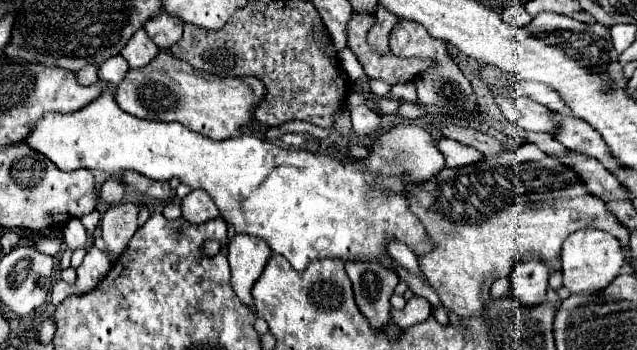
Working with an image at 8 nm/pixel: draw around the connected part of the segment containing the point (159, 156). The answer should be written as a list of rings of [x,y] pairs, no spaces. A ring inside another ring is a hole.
[[[104,89],[104,93],[100,93],[100,97],[92,103],[88,103],[86,107],[74,111],[74,113],[44,113],[44,117],[40,117],[40,121],[36,121],[36,127],[30,129],[28,137],[24,139],[24,143],[34,149],[36,153],[42,153],[44,157],[48,157],[58,169],[62,171],[76,171],[76,169],[98,169],[98,171],[104,171],[108,175],[122,175],[124,171],[136,171],[140,175],[146,175],[148,179],[158,179],[158,181],[170,181],[172,177],[178,177],[182,183],[190,185],[192,189],[204,189],[216,203],[216,207],[220,209],[220,217],[230,223],[236,233],[246,233],[246,235],[254,235],[254,237],[260,237],[268,243],[268,247],[278,253],[278,255],[284,255],[290,265],[296,269],[296,271],[304,271],[306,265],[312,261],[312,259],[322,259],[322,257],[340,257],[344,261],[368,261],[368,259],[384,259],[388,255],[386,247],[388,247],[388,239],[398,239],[402,243],[406,243],[416,255],[424,255],[428,253],[430,249],[430,239],[422,227],[422,223],[410,213],[408,209],[408,201],[404,199],[404,189],[402,189],[402,179],[400,175],[406,175],[408,179],[412,181],[428,181],[432,175],[438,173],[440,167],[444,167],[444,157],[442,153],[438,151],[436,147],[436,141],[422,129],[422,127],[416,127],[416,125],[402,125],[402,127],[396,127],[392,129],[390,133],[382,135],[380,141],[372,147],[372,153],[370,157],[362,159],[360,165],[356,165],[356,161],[340,161],[340,159],[334,159],[334,157],[328,157],[328,155],[314,155],[310,151],[304,151],[304,149],[298,149],[298,151],[288,151],[288,149],[282,149],[274,143],[268,143],[264,139],[258,139],[258,137],[252,137],[252,135],[238,135],[238,137],[232,137],[232,139],[222,139],[222,141],[214,141],[210,137],[204,137],[200,133],[192,133],[188,127],[180,125],[180,123],[162,123],[162,121],[148,121],[148,119],[138,119],[138,117],[132,117],[128,113],[124,113],[116,101],[114,101],[114,95],[110,89]],[[360,167],[366,167],[374,171],[374,175],[382,181],[376,183],[376,187],[370,187],[366,185],[364,181],[364,175],[360,171]]]

